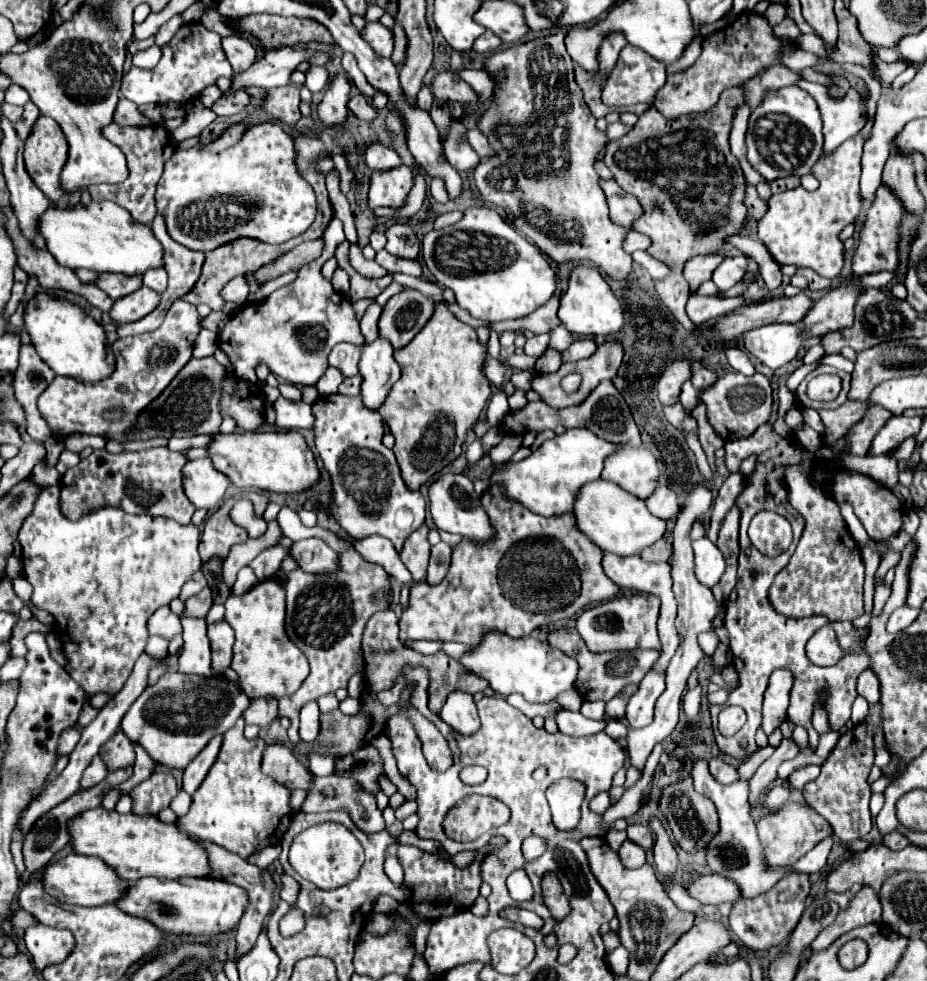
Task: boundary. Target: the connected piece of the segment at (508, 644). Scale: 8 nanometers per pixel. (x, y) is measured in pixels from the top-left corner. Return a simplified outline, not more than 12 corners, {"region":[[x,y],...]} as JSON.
{"region":[[487,631],[459,663],[505,697],[553,701],[577,661],[533,637]]}

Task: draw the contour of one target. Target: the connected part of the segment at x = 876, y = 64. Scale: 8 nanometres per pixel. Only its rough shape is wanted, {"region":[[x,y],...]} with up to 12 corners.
{"region":[[875,50],[873,76],[881,85],[891,85],[907,61],[883,63]]}

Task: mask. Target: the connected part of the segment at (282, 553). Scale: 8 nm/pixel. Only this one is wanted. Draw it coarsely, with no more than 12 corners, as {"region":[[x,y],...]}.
{"region":[[275,545],[257,555],[249,567],[265,581],[277,573],[289,547]]}

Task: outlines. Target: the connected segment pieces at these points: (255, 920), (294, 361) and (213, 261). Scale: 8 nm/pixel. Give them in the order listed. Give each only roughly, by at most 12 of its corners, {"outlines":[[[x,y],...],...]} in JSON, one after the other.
{"outlines":[[[199,841],[209,855],[209,877],[247,893],[237,927],[237,953],[251,951],[275,907],[277,885],[267,869]],[[345,241],[219,331],[235,377],[257,365],[315,385],[335,343],[363,345],[351,301],[321,267]],[[237,239],[205,253],[199,281],[183,297],[221,311],[221,289],[253,275],[299,241]]]}

